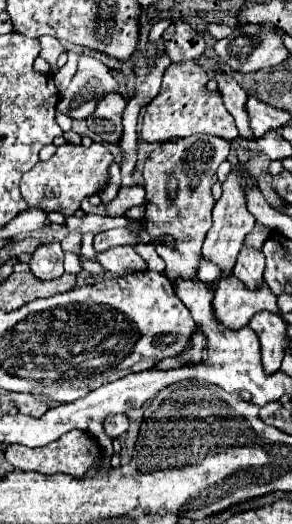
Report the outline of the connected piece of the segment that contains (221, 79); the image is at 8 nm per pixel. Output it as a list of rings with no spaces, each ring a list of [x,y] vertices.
[[[214,72],[214,80],[216,80],[218,90],[220,90],[222,98],[224,98],[226,110],[236,120],[240,136],[252,138],[252,130],[248,126],[248,114],[246,114],[246,98],[248,98],[248,94],[240,88],[240,84],[228,72]]]

